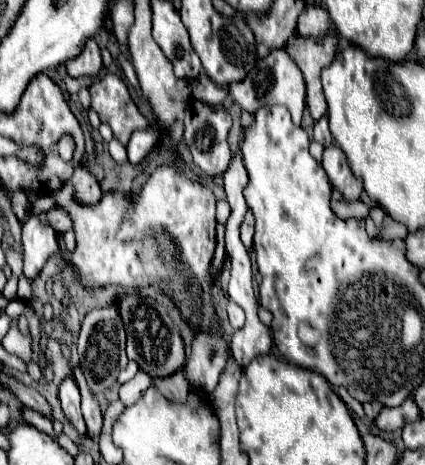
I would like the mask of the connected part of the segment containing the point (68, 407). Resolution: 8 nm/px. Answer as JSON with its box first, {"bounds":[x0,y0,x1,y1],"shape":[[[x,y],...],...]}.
{"bounds":[60,379,86,435],"shape":[[[64,379],[60,385],[60,403],[62,403],[62,411],[66,415],[66,419],[76,427],[76,431],[80,435],[86,433],[86,425],[84,425],[84,417],[82,417],[82,409],[80,409],[80,391],[78,385],[72,379]]]}

